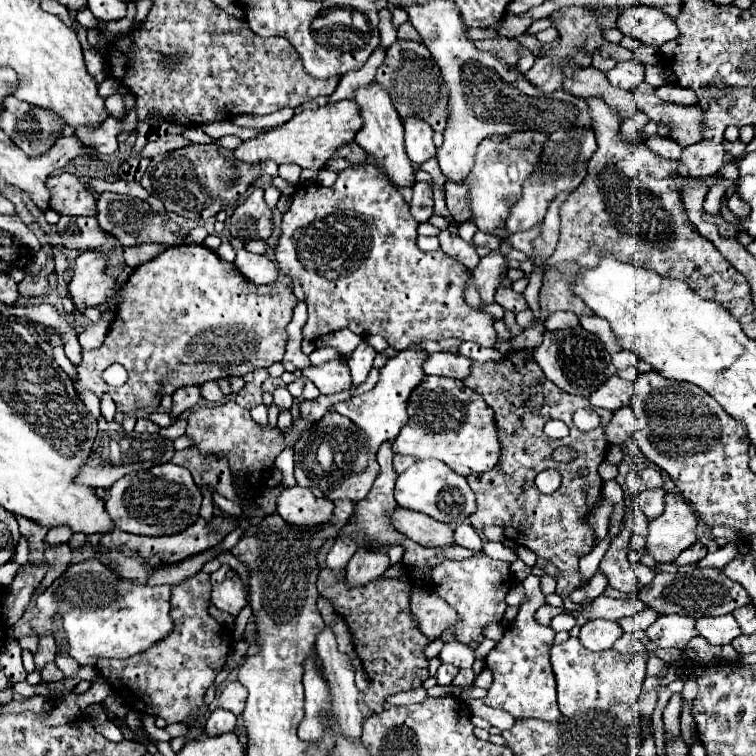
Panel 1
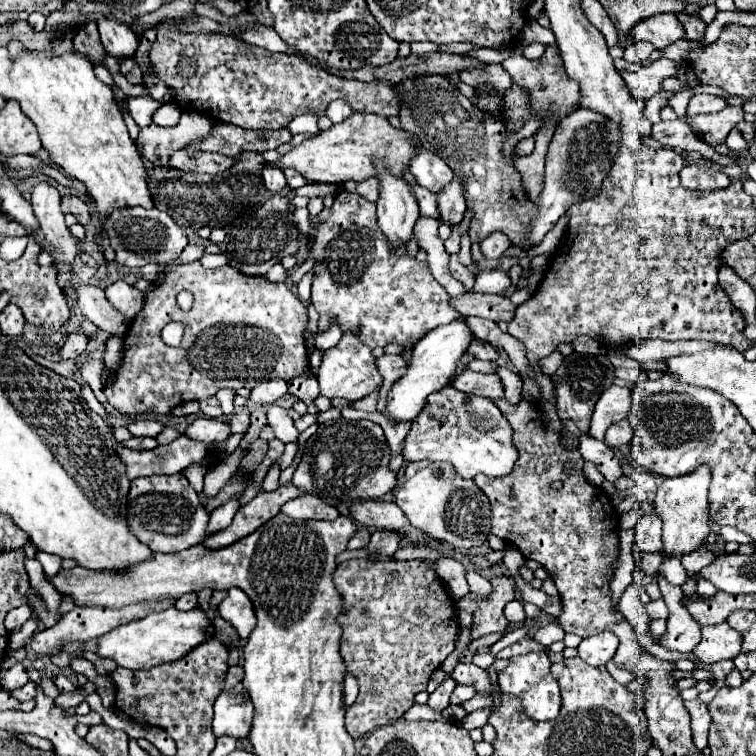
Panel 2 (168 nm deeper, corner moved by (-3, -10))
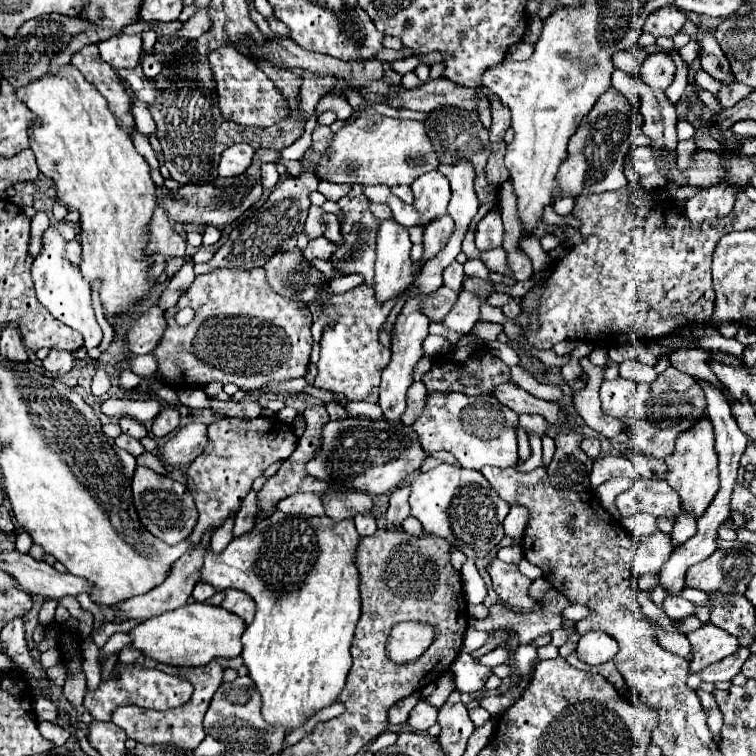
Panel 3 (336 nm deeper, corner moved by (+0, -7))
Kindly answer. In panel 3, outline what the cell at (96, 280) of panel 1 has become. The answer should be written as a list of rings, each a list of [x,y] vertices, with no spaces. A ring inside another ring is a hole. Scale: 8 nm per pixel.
[[[50,351],[50,355],[42,361],[46,371],[52,371],[54,375],[62,375],[70,371],[76,363],[76,357],[72,351]]]

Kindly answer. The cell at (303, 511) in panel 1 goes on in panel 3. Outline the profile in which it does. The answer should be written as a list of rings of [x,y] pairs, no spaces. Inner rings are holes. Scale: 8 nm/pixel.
[[[294,493],[278,503],[278,511],[284,513],[304,513],[304,515],[324,515],[324,503],[318,493]]]

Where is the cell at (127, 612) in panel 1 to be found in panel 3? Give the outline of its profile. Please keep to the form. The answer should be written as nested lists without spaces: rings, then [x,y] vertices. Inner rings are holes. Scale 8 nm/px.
[[[206,603],[182,605],[174,611],[166,611],[158,617],[146,619],[128,631],[132,647],[144,657],[150,657],[158,663],[180,665],[180,667],[200,667],[210,663],[216,657],[236,657],[242,651],[240,637],[246,629],[246,623],[228,613],[222,607],[212,607]]]

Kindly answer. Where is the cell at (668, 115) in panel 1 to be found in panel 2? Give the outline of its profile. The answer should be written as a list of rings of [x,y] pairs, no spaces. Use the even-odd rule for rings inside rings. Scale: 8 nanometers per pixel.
[[[727,106],[717,114],[695,114],[689,116],[689,122],[701,132],[701,138],[707,144],[721,144],[731,128],[735,128],[743,120],[743,108]]]

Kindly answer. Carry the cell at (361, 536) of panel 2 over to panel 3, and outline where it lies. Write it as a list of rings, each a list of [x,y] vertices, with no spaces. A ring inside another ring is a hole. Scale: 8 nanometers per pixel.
[[[356,515],[356,531],[360,537],[364,535],[372,535],[376,531],[376,521],[372,515]]]

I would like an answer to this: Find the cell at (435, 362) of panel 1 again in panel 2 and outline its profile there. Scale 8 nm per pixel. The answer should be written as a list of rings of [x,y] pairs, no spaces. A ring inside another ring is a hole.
[[[465,370],[453,380],[451,386],[465,394],[475,394],[475,396],[487,396],[487,398],[503,396],[503,382],[497,374],[479,374],[473,370]]]

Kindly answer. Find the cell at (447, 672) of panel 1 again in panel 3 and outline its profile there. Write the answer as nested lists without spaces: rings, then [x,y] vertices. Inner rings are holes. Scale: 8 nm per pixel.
[[[420,699],[418,705],[410,711],[408,723],[412,725],[414,731],[426,731],[436,723],[436,719],[438,719],[438,707],[430,705],[426,699]]]

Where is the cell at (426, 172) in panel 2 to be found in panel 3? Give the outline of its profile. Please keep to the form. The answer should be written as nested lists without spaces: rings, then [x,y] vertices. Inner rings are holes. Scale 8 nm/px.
[[[438,169],[420,175],[418,179],[414,179],[410,187],[416,195],[414,207],[422,215],[420,219],[422,227],[424,223],[428,223],[428,219],[436,219],[436,215],[446,213],[446,207],[450,203],[450,181]]]

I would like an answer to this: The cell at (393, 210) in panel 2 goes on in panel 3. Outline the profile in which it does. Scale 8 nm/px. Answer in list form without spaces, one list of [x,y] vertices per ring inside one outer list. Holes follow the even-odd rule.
[[[396,219],[380,221],[378,229],[378,257],[376,257],[376,301],[388,301],[390,297],[406,291],[414,277],[410,273],[410,235],[408,227],[396,223]]]

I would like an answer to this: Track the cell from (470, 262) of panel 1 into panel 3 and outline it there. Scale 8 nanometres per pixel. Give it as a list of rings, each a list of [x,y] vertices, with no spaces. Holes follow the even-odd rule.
[[[454,261],[450,263],[446,269],[444,269],[444,285],[454,289],[454,291],[460,291],[462,287],[462,281],[464,281],[464,271],[462,271],[462,263]]]

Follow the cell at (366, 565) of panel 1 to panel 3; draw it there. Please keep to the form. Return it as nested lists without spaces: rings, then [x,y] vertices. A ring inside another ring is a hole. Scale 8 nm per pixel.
[[[398,487],[390,495],[390,505],[386,511],[386,529],[400,529],[402,521],[410,517],[408,495],[410,495],[410,487]]]

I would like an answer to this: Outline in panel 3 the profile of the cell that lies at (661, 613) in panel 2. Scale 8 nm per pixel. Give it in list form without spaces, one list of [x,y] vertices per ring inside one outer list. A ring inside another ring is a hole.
[[[668,595],[662,603],[662,609],[670,619],[686,619],[694,613],[694,603],[682,599],[680,595]]]

